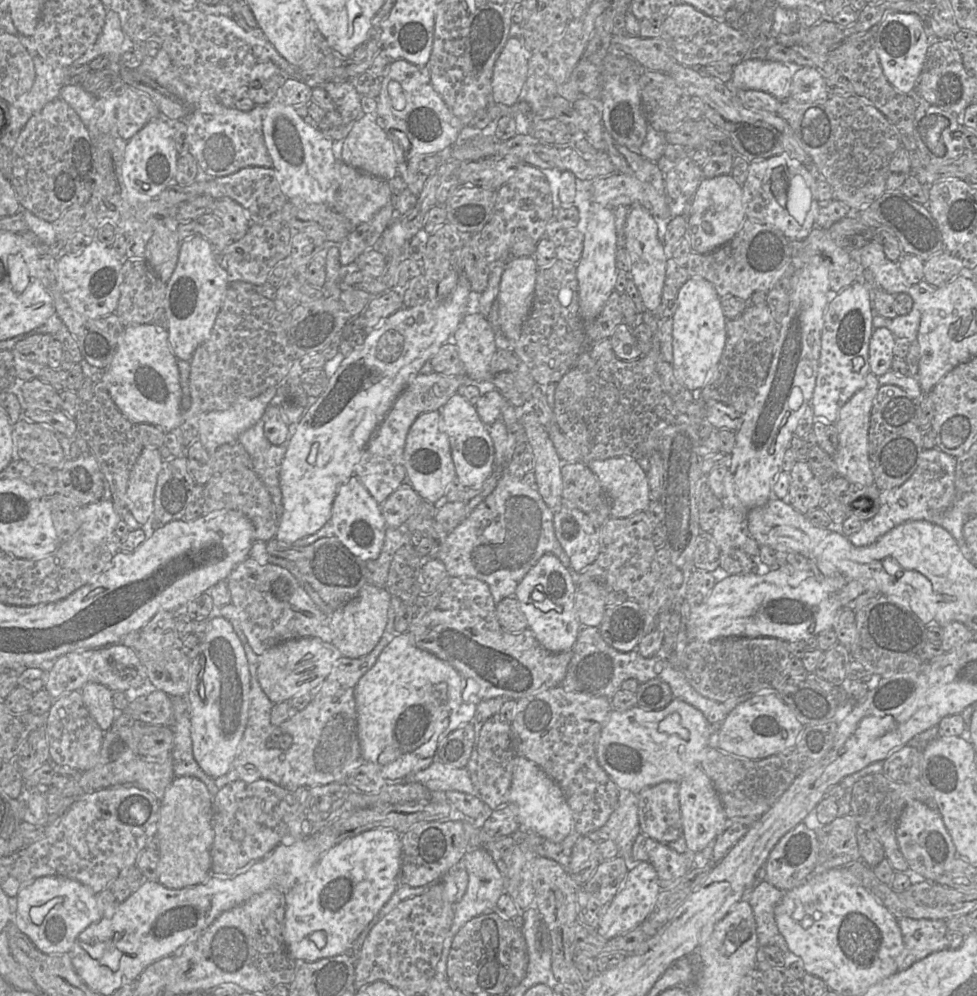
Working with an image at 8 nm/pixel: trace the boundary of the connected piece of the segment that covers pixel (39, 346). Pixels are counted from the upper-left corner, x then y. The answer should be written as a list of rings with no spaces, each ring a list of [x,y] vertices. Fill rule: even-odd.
[[[22,334],[25,337],[18,341],[11,350],[14,357],[14,367],[16,377],[20,383],[37,378],[41,372],[48,367],[49,344],[54,338],[48,334]]]

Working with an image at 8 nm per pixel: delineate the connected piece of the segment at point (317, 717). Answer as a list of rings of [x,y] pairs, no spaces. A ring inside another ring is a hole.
[[[231,603],[216,608],[217,615],[230,622],[245,651],[250,673],[249,718],[241,742],[228,773],[218,778],[208,776],[198,765],[193,755],[190,735],[189,704],[186,698],[172,697],[174,733],[173,749],[170,759],[175,777],[190,776],[203,782],[210,794],[215,796],[225,785],[235,781],[253,783],[268,780],[289,791],[304,786],[323,786],[331,783],[344,783],[347,776],[364,761],[357,732],[357,710],[354,691],[360,678],[376,663],[378,656],[397,633],[384,631],[377,645],[365,656],[349,658],[339,655],[333,663],[330,673],[316,690],[310,703],[290,718],[276,726],[292,737],[288,749],[268,748],[267,739],[273,730],[271,710],[274,705],[263,692],[258,678],[258,655],[253,652],[239,621],[239,614]]]

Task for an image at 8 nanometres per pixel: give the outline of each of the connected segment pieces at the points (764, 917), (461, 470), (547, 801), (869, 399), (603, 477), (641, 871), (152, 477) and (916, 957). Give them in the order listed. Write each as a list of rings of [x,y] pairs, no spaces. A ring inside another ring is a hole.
[[[762,880],[748,893],[744,894],[742,900],[750,904],[756,922],[756,932],[759,946],[773,945],[779,947],[784,958],[784,967],[798,960],[793,954],[781,933],[775,920],[775,908],[781,901],[784,892]]]
[[[454,394],[440,410],[441,426],[450,442],[456,477],[469,488],[479,488],[495,469],[495,450],[488,427],[480,419],[474,405]]]
[[[523,756],[514,760],[509,802],[517,807],[519,829],[523,832],[532,832],[556,843],[574,832],[572,813],[562,789],[539,766]]]
[[[869,372],[864,386],[858,390],[840,409],[835,423],[838,434],[838,447],[833,456],[838,475],[852,484],[874,485],[874,476],[869,460],[869,426],[874,399],[880,384],[878,377]]]
[[[625,456],[586,463],[611,500],[611,516],[627,518],[646,511],[650,502],[647,474],[636,459]]]
[[[645,861],[632,864],[621,889],[604,908],[597,928],[598,934],[603,935],[605,940],[610,940],[640,927],[655,908],[660,891],[658,874],[653,865]]]
[[[146,446],[131,470],[127,487],[127,504],[133,517],[141,525],[153,514],[157,477],[161,465],[159,447]]]
[[[899,918],[903,950],[897,958],[898,970],[905,970],[926,956],[948,948],[945,920]]]

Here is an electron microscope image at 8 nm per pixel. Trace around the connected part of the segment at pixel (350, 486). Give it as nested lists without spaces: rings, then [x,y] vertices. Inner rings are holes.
[[[355,475],[339,486],[332,504],[330,523],[334,536],[354,556],[364,562],[378,558],[384,543],[386,522],[380,505]]]

